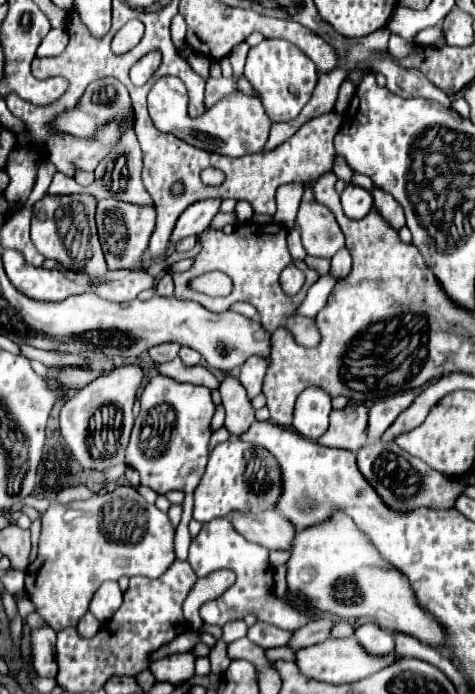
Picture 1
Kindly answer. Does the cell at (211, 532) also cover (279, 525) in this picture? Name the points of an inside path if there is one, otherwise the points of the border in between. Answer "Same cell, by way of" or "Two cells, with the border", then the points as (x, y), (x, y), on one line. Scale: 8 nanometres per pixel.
Two cells, with the border (229, 518), (234, 529), (240, 535), (243, 535), (252, 543), (257, 543), (269, 549), (269, 551)

